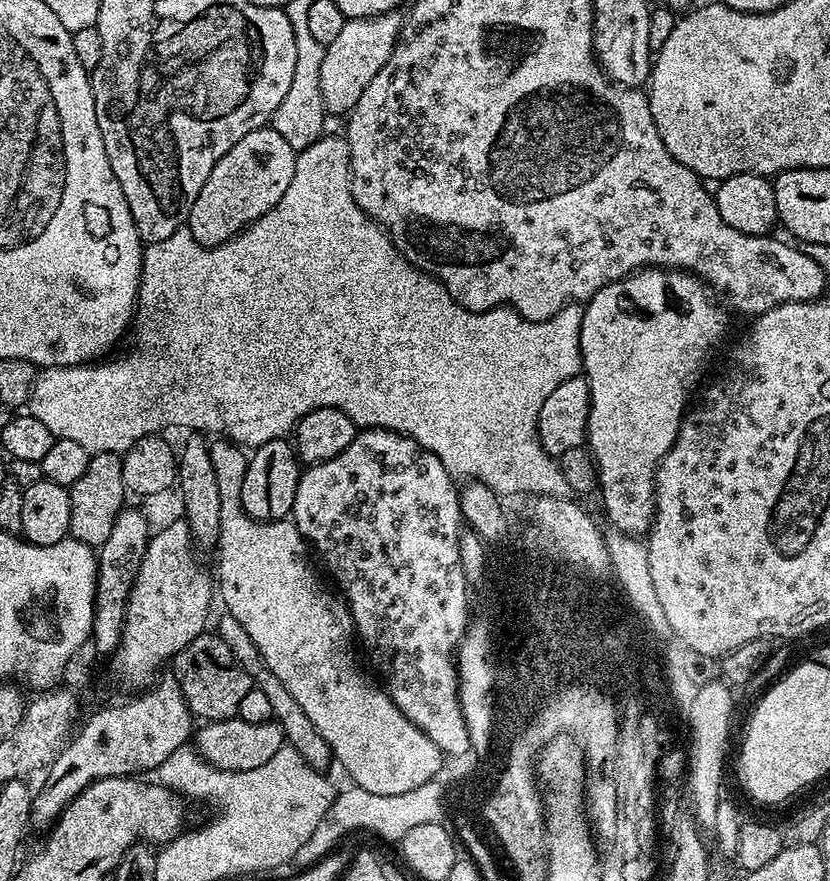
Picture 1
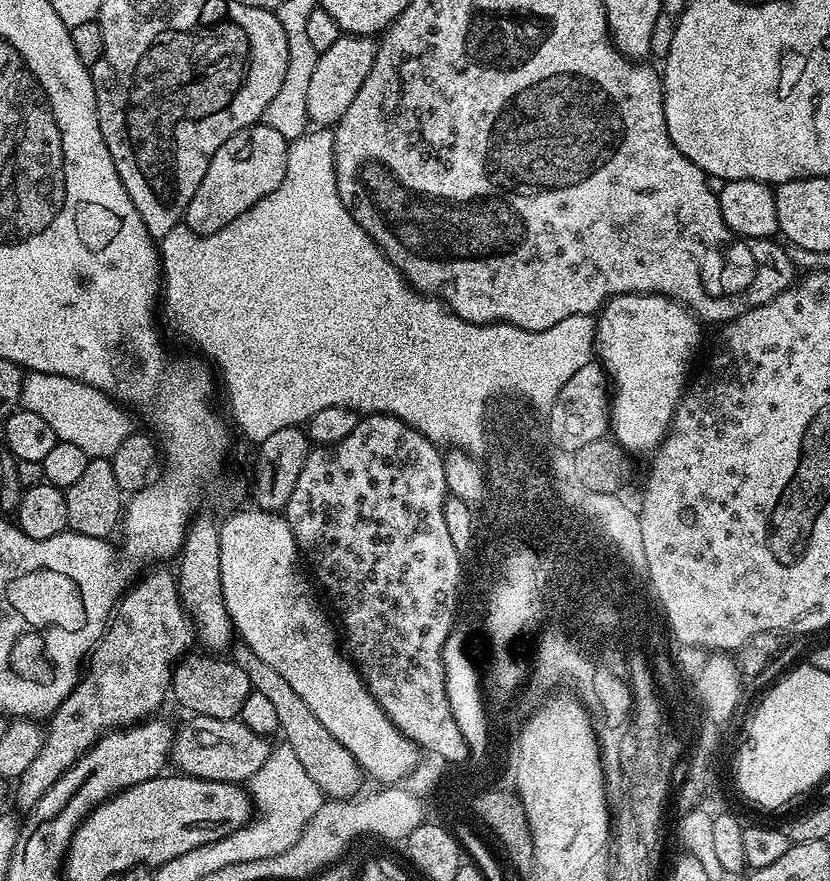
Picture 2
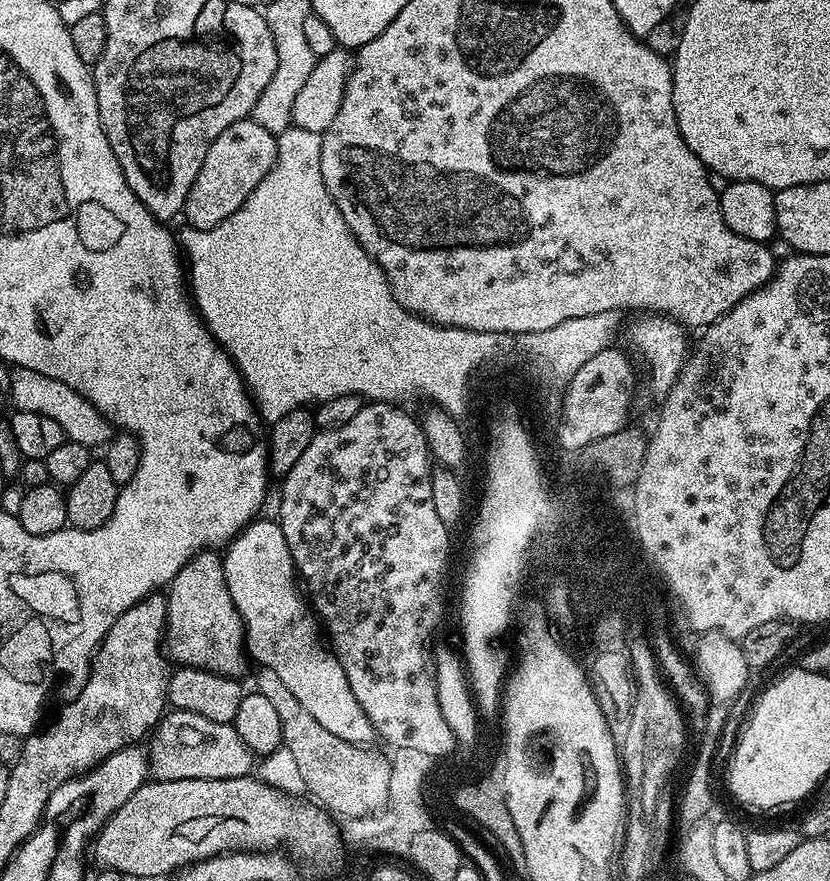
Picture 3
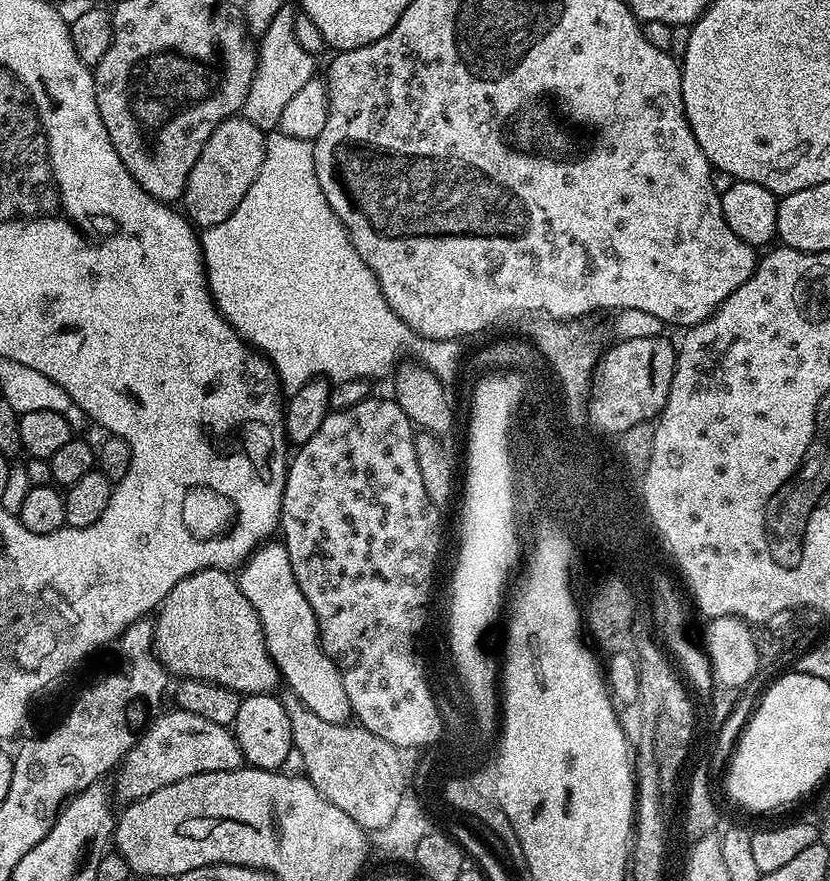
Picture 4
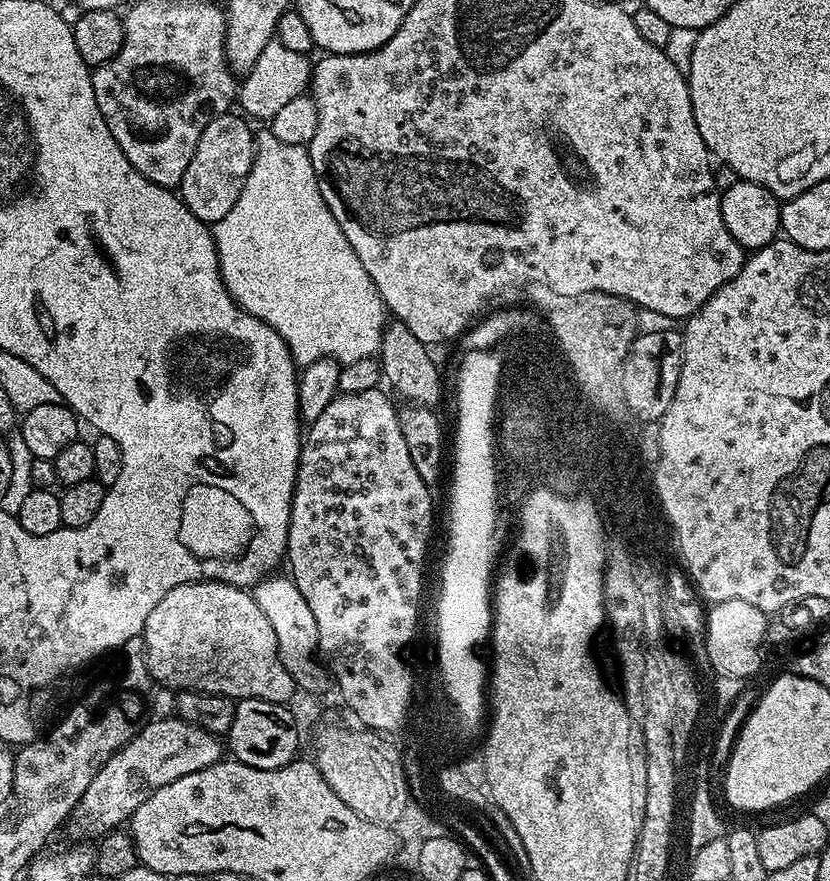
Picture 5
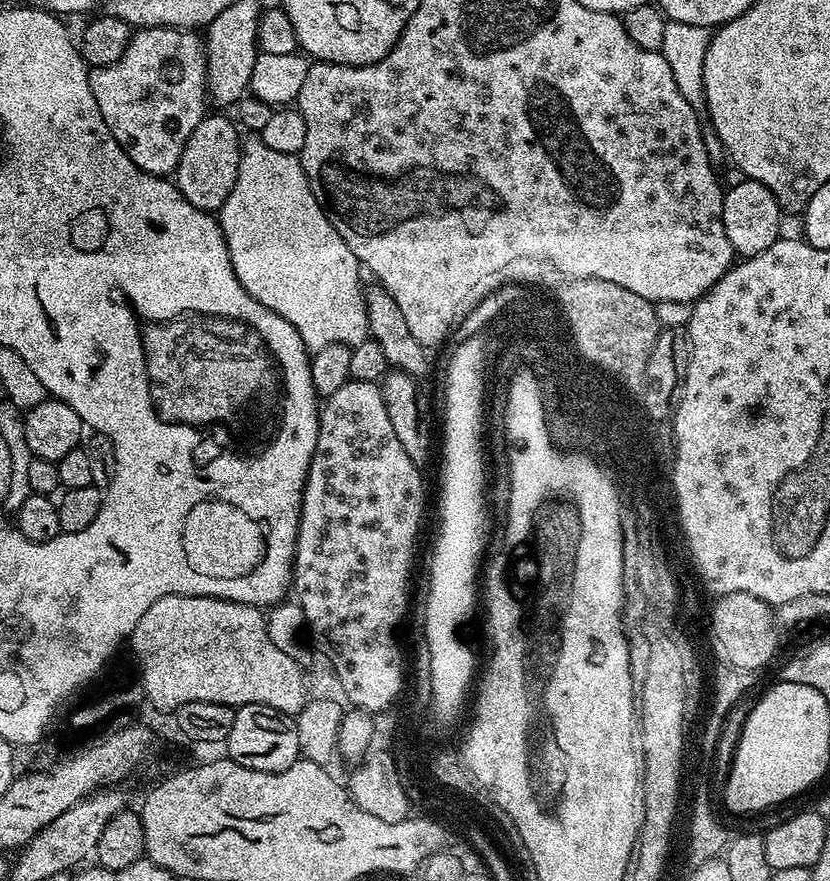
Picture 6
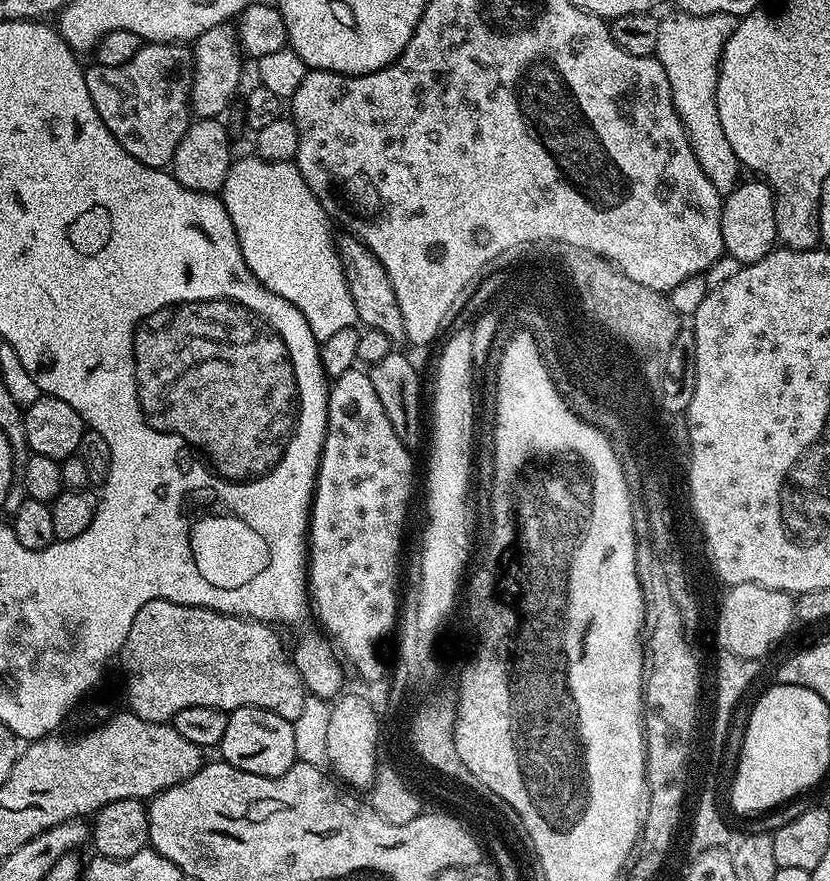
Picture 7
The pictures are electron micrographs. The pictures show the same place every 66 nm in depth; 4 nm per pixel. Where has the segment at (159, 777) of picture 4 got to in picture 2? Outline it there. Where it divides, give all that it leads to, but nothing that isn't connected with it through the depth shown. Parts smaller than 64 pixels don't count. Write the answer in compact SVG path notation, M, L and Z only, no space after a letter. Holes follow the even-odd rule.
M189 715L181 728L175 729L172 738L171 763L177 764L185 776L197 776L200 780L217 780L227 784L243 785L251 780L266 760L270 758L273 745L269 737L254 734L239 718L219 720L205 716Z

